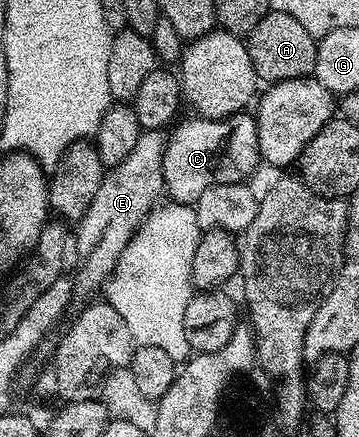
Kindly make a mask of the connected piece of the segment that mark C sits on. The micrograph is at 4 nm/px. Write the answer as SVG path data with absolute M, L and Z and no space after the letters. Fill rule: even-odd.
M240 112L223 119L192 117L180 121L170 131L163 157L166 197L172 203L187 206L194 204L205 188L213 188L213 184L247 182L261 163L254 113Z

